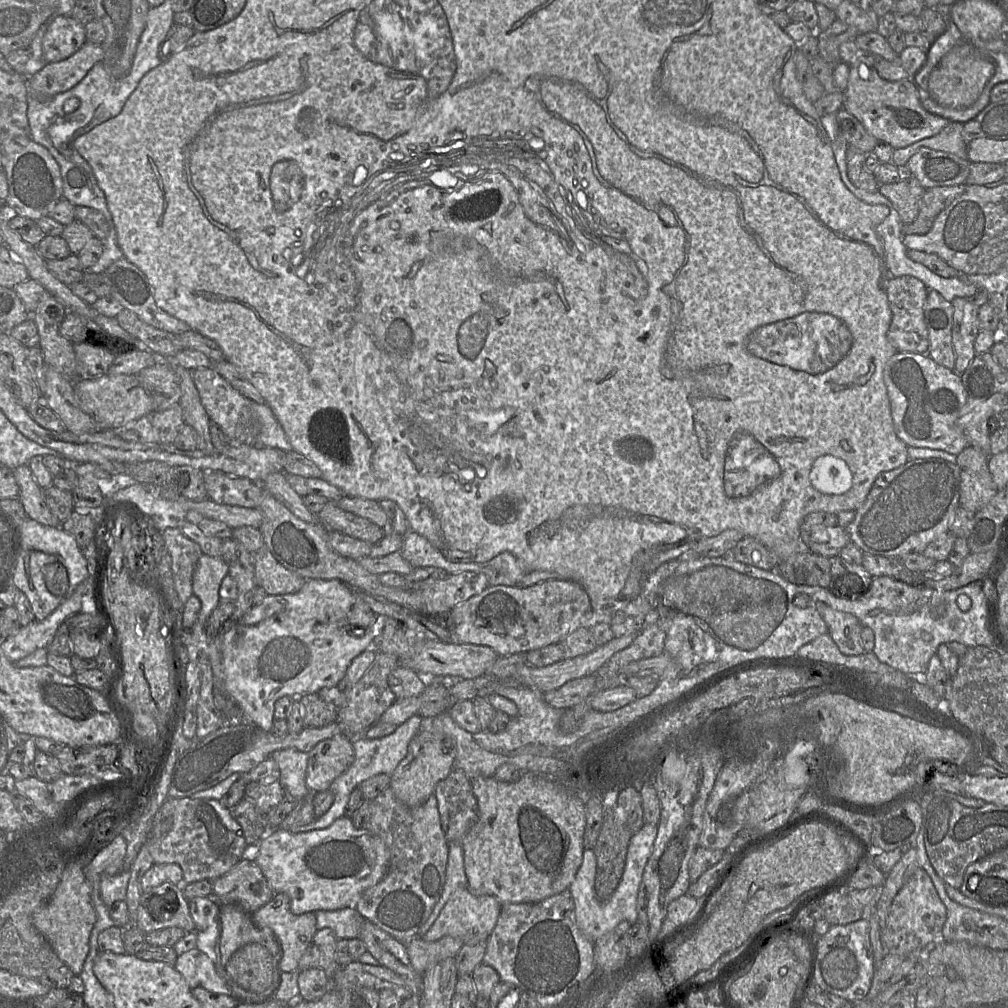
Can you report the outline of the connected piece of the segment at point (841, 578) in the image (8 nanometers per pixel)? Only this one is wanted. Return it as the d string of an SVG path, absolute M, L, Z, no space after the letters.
M839 555L829 558L831 563L830 591L842 598L855 599L870 587L872 576L862 564L845 561Z

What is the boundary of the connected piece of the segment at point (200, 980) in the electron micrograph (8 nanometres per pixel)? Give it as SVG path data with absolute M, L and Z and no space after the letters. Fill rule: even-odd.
M196 947L178 955L174 967L191 989L202 987L213 993L233 996L211 959Z

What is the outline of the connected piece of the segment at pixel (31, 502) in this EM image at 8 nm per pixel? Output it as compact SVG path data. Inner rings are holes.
M28 464L16 468L13 474L19 487L18 499L27 517L46 526L60 526L61 523L49 510L44 500L43 489L36 482Z

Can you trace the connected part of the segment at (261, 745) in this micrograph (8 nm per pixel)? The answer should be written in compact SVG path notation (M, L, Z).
M338 722L324 727L304 727L298 734L275 736L255 724L237 724L224 726L210 733L199 741L191 741L190 746L181 753L174 765L168 798L190 797L193 793L209 789L231 774L245 774L255 768L260 762L270 757L276 750L294 748L308 753L320 741L344 733Z

